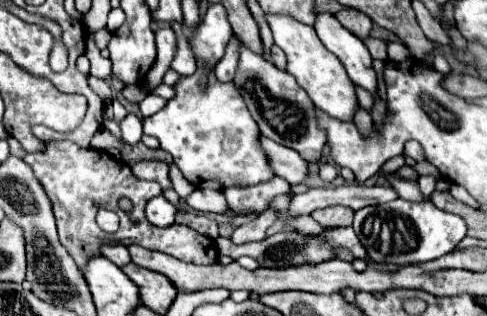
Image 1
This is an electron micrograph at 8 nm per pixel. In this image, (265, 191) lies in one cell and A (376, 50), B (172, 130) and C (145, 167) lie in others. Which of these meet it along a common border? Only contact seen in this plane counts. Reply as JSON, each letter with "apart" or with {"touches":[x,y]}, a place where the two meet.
{"A":"apart","B":{"touches":[249,186]},"C":"apart"}

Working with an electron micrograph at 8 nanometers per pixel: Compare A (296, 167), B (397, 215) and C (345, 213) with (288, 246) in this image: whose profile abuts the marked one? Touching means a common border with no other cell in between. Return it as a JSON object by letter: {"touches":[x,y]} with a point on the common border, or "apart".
{"A":"apart","B":{"touches":[359,241]},"C":{"touches":[337,226]}}

